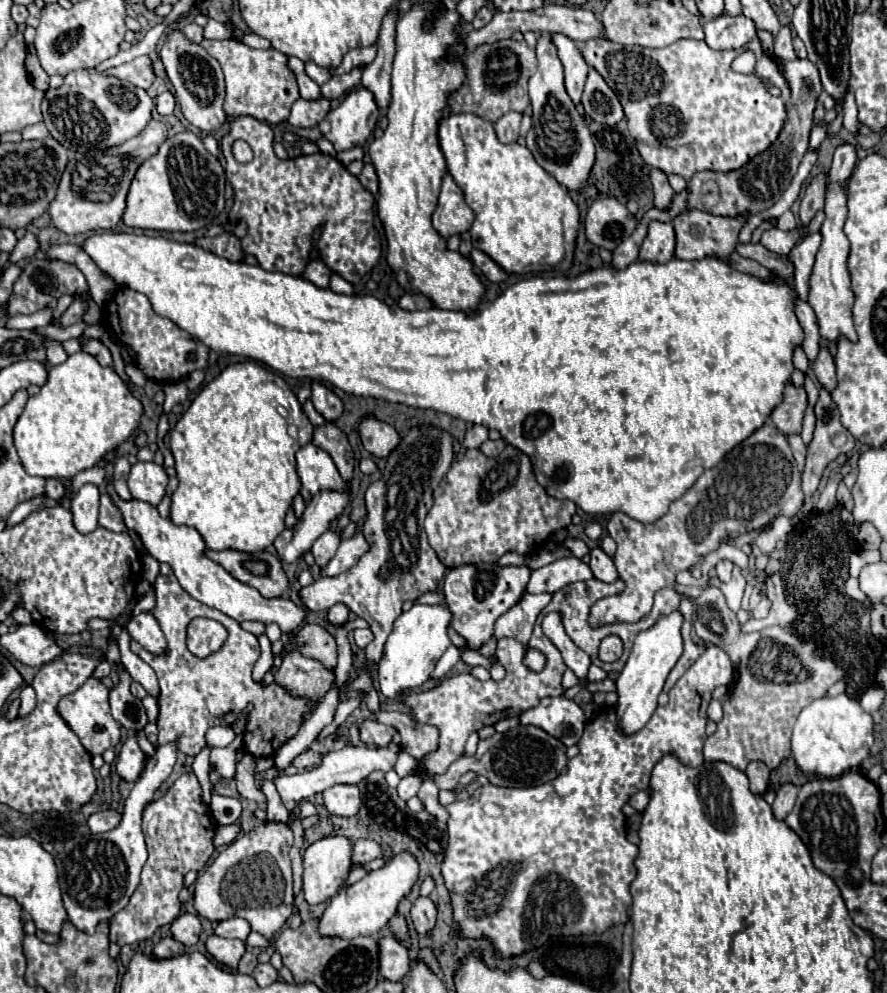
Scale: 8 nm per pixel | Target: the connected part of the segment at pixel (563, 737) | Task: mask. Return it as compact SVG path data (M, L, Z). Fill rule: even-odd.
M561 695L541 699L537 707L527 709L523 715L519 715L519 721L521 725L541 727L549 735L557 737L567 747L571 747L583 735L585 713L573 699Z

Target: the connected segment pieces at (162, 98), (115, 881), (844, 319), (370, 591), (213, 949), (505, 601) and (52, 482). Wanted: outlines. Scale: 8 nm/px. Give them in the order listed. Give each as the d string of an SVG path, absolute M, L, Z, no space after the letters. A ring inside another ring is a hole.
M163 91L159 97L157 97L157 109L159 109L159 115L169 115L173 113L173 107L175 107L175 97L171 91Z
M149 723L143 731L147 739L151 739L151 743L155 745L155 753L153 757L149 757L141 779L135 783L129 797L125 799L121 823L115 829L99 835L69 839L65 843L63 853L55 857L55 863L59 869L59 885L63 891L63 903L65 903L69 921L87 935L95 933L97 923L111 921L111 917L129 903L129 897L139 885L139 875L147 861L147 851L145 851L145 841L141 831L141 813L153 801L155 791L171 775L173 765L177 761L179 751L175 751L175 743L157 745L155 725Z
M839 145L833 157L833 165L829 171L829 181L827 181L827 199L825 199L825 221L821 225L821 235L823 243L815 259L815 267L811 273L809 281L809 305L813 307L819 323L819 331L827 341L837 341L841 335L845 335L851 341L857 341L857 333L853 329L853 315L851 315L851 305L853 305L853 291L851 291L851 279L847 273L847 255L849 255L849 241L843 233L843 223L847 219L847 195L845 187L841 183L851 177L853 167L855 167L855 149L851 145Z
M433 425L411 427L385 459L387 463L381 477L373 481L365 493L367 519L361 531L369 543L369 551L343 575L333 579L321 577L301 589L303 605L309 611L323 611L335 603L345 603L357 617L365 619L375 635L365 647L365 653L375 663L381 659L383 645L393 629L393 621L401 615L403 603L437 589L447 571L427 543L423 519L433 503L433 487L437 487L449 471L453 457L453 437L449 431Z
M211 935L205 943L205 949L223 965L231 967L231 969L237 969L237 963L239 959L243 957L245 953L245 943L239 941L239 939L223 939L223 937L217 937L217 935Z
M477 563L453 567L447 573L447 587L443 581L443 593L447 593L447 607L453 615L453 629L465 639L465 649L459 651L479 651L491 637L495 621L507 613L523 595L531 571L527 567L499 567L495 563Z
M47 479L47 483L45 483L45 495L47 495L47 497L51 497L51 499L61 499L63 493L65 493L65 487L63 487L61 481L57 481L57 479Z

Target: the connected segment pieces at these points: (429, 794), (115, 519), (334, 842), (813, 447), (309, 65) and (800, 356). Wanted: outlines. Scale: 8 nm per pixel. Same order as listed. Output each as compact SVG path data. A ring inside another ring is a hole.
M426 780L422 782L417 796L421 799L427 812L433 813L439 821L447 821L449 819L449 813L439 805L437 793L439 793L437 785L432 780Z
M103 491L101 493L101 509L99 509L99 525L109 529L113 532L127 532L132 538L133 542L138 538L134 531L127 529L123 515L119 511L119 507L113 503L113 499Z
M339 835L319 839L307 847L303 855L303 895L307 903L317 905L337 895L337 891L343 887L351 869L351 851L353 849L349 839Z
M819 387L819 401L815 405L817 427L811 445L807 447L807 465L803 471L803 493L805 499L811 499L819 487L823 469L839 453L847 453L855 447L853 435L841 425L837 405L831 401L831 395L825 387Z
M307 61L307 63L305 63L305 73L307 73L315 83L321 83L321 85L331 77L329 69L323 69L323 67L319 67L319 65L313 63L313 61Z
M795 347L795 351L793 351L793 365L795 365L797 369L801 369L803 373L807 373L809 361L807 361L807 355L805 355L803 347Z

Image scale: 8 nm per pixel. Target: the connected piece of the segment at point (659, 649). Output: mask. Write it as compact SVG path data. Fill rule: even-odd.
M673 611L669 615L659 617L653 627L641 631L635 637L631 655L617 679L617 695L619 695L617 719L625 733L639 731L655 713L657 697L663 689L663 683L683 653L683 637L681 637L683 621L685 619L683 619L681 611Z

